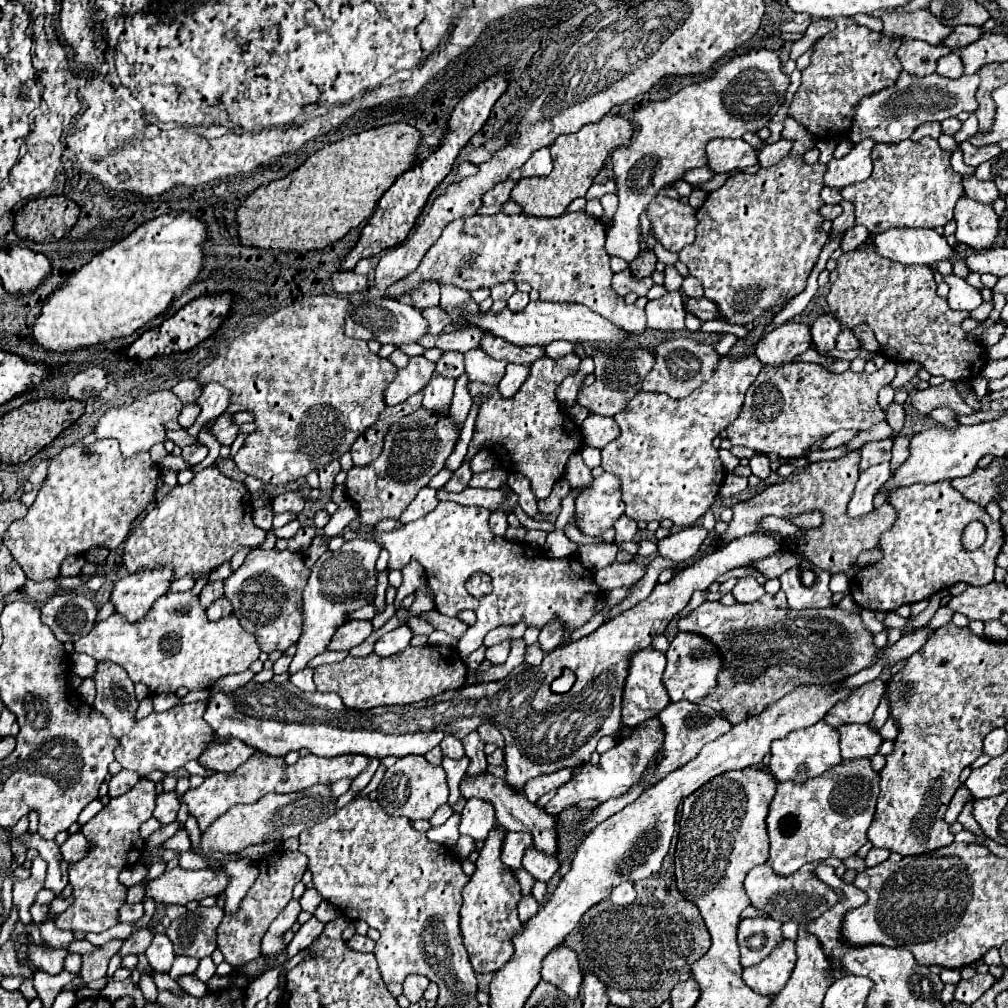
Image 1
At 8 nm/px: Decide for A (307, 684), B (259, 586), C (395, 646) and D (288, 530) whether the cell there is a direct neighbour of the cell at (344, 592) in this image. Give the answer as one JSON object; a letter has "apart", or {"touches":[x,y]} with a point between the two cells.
{"A":{"touches":[298,670]},"B":{"touches":[302,605]},"C":"apart","D":"apart"}

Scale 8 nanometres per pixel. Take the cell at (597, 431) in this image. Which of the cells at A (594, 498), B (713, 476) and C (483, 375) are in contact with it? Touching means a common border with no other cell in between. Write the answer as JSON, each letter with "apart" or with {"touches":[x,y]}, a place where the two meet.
{"A":"apart","B":{"touches":[619,432]},"C":"apart"}

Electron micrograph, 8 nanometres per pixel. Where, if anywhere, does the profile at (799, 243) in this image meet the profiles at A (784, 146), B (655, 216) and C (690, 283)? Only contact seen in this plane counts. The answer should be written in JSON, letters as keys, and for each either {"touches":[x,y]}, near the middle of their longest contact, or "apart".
{"A":{"touches":[776,162]},"B":{"touches":[694,234]},"C":{"touches":[699,282]}}

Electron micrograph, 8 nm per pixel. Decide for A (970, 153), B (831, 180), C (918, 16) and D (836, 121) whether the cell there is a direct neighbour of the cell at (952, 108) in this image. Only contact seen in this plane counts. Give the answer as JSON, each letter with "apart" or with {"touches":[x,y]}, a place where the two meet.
{"A":"apart","B":{"touches":[866,138]},"C":"apart","D":{"touches":[870,94]}}

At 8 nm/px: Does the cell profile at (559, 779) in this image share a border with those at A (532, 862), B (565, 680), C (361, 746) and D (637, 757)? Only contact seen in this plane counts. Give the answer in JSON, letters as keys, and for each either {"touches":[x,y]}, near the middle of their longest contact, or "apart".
{"A":"apart","B":"apart","C":{"touches":[544,774]},"D":{"touches":[565,783]}}

